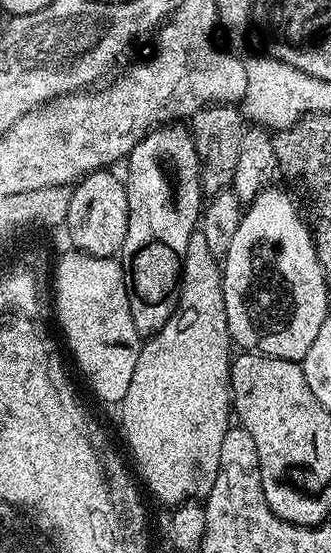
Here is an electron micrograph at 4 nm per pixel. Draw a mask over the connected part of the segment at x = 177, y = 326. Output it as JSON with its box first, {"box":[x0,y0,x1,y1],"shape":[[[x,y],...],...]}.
{"box":[118,229,233,505],"shape":[[[197,229],[193,237],[189,237],[189,249],[183,255],[179,303],[173,317],[169,317],[169,321],[165,321],[165,325],[161,325],[161,329],[140,346],[133,381],[129,381],[129,389],[118,408],[123,418],[123,435],[131,450],[130,462],[142,486],[147,491],[151,490],[163,503],[182,505],[188,501],[206,500],[213,489],[213,481],[217,481],[221,441],[225,441],[225,433],[233,423],[232,358],[233,340],[225,317],[221,263],[209,249],[205,233]]]}

